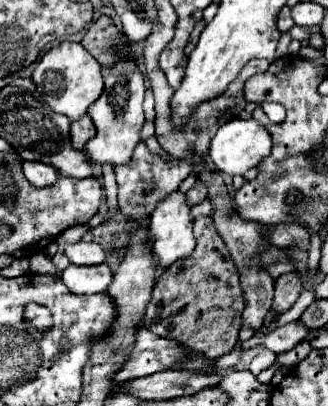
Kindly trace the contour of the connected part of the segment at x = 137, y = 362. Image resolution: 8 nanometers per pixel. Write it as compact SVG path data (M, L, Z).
M146 327L136 331L136 345L130 353L130 359L124 363L122 371L114 375L116 383L124 383L136 377L146 377L158 371L170 369L174 363L186 361L190 355L182 349L180 341L170 341L164 337L156 337Z

